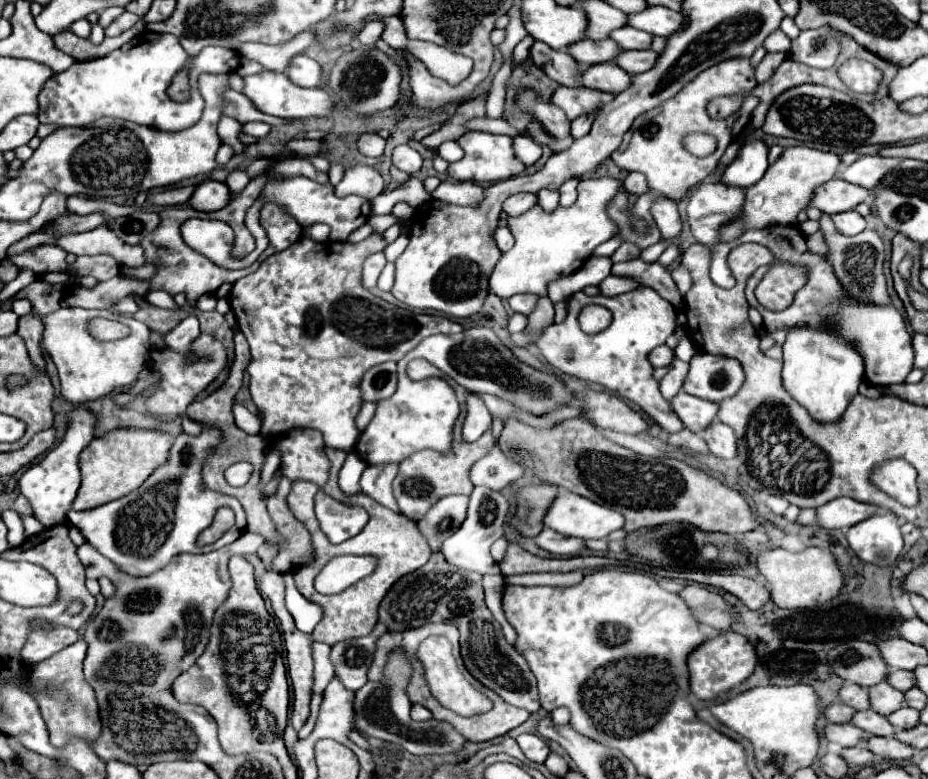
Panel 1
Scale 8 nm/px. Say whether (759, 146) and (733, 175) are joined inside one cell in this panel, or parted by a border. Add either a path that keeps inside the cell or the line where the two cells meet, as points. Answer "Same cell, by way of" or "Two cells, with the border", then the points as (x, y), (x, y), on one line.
Same cell, by way of (747, 161)

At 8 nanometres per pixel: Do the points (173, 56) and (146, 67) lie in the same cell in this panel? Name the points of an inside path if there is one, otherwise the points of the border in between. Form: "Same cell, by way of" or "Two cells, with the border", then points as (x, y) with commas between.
Same cell, by way of (159, 62)

